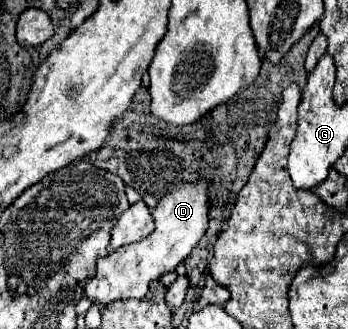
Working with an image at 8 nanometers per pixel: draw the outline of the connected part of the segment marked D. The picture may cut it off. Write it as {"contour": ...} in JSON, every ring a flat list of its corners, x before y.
{"contour":[[207,181,185,183,165,195,153,211,155,231,147,239,125,245,105,257,97,257,97,273,83,283,85,297,99,309,105,309,109,303,115,303,119,299,143,297,149,291,149,283,157,281,163,273,175,271,175,267,187,259,191,249,205,235,207,211]]}

